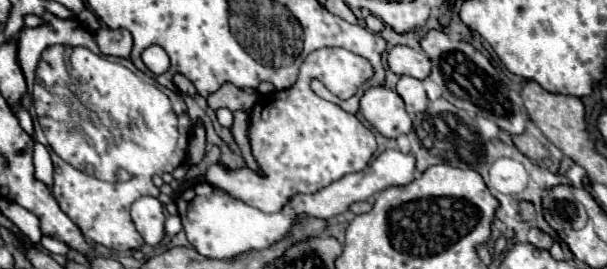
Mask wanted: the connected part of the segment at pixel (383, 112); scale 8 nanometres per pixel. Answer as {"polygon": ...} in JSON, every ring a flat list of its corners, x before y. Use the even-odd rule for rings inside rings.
{"polygon":[[372,87,360,99,360,111,366,121,384,137,396,139,402,133,410,133,412,119,404,109,404,101,388,87]]}

